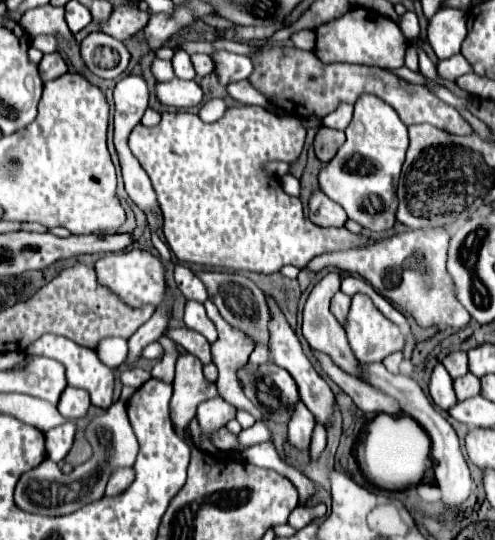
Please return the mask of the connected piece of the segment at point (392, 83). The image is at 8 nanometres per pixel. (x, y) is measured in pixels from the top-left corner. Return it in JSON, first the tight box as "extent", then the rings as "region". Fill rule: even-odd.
{"extent":[250,47,474,135],"region":[[[264,47],[262,53],[252,57],[256,69],[250,77],[252,85],[262,93],[278,99],[278,105],[284,113],[294,117],[318,115],[326,117],[340,103],[356,103],[360,93],[376,93],[382,101],[392,105],[404,125],[414,123],[430,123],[454,135],[472,135],[474,129],[470,123],[450,105],[440,101],[434,93],[430,93],[424,85],[412,85],[386,69],[366,67],[366,65],[350,65],[350,63],[322,63],[312,51],[302,51],[294,47]]]}

